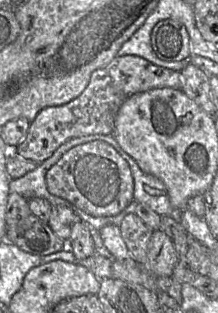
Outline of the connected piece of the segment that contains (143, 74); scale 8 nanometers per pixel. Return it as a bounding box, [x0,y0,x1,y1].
[16,55,181,163]

